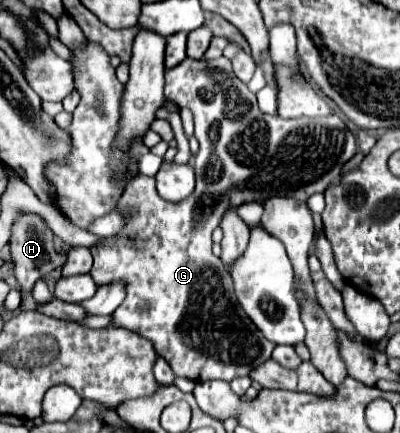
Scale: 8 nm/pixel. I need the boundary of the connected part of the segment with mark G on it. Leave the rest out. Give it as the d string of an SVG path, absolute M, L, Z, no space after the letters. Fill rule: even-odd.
M225 56L217 60L185 58L179 66L167 70L165 98L175 100L179 108L191 108L195 116L195 136L201 146L195 162L195 192L189 198L173 204L160 198L154 177L138 174L129 182L117 204L117 212L127 214L125 226L119 234L91 246L93 268L89 274L97 286L101 286L101 282L113 280L127 282L127 298L113 312L111 326L129 328L149 338L157 352L167 360L175 376L189 378L193 382L231 382L237 376L247 376L253 368L269 360L275 344L269 342L255 328L255 324L251 324L243 308L239 308L231 276L223 260L211 252L211 232L219 226L219 220L227 208L235 208L243 202L261 202L271 194L307 200L311 194L323 192L341 176L343 164L355 156L357 140L339 116L283 120L279 116L263 114L257 108L255 94L249 92L249 88L239 78L235 78L231 62ZM207 128L217 128L215 142L207 142Z

